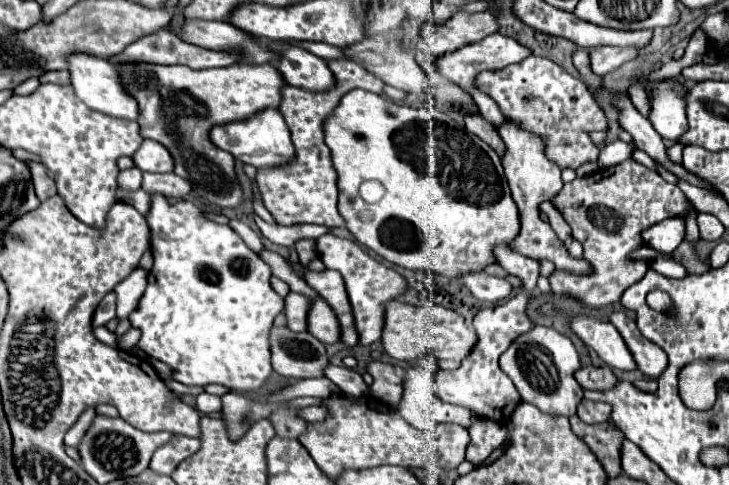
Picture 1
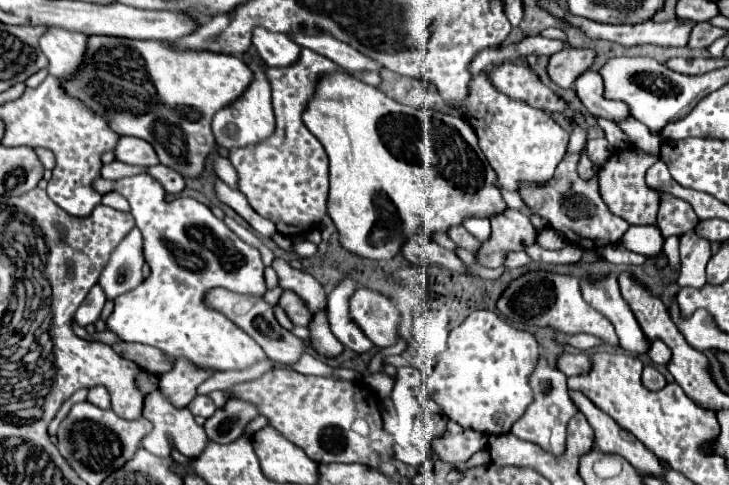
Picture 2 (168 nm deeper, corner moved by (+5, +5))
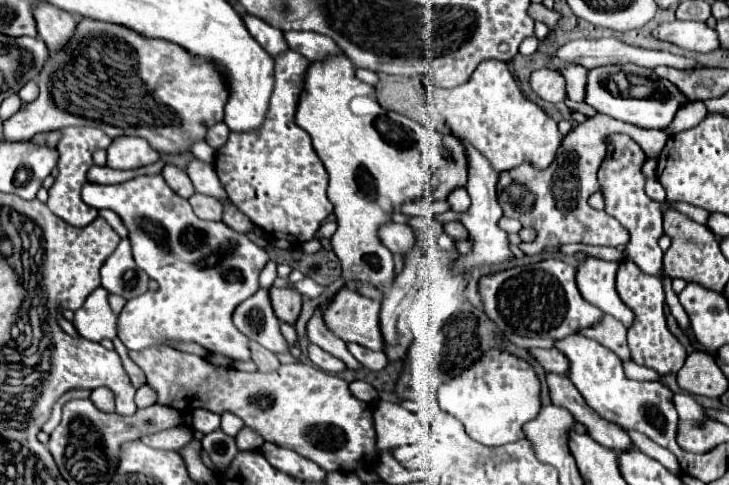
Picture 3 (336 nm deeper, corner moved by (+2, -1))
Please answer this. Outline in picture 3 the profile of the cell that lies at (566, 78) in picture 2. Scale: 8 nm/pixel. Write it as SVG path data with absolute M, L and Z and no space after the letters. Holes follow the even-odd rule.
M542 68L542 70L532 72L530 84L532 84L532 90L542 100L548 100L548 102L554 102L554 104L566 100L566 96L564 96L564 76L560 76L560 70L556 70L556 68Z

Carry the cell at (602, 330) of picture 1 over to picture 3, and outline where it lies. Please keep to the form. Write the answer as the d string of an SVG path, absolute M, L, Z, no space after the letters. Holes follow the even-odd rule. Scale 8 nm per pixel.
M552 258L480 278L480 298L484 312L500 326L502 332L530 338L560 340L564 336L600 324L600 318L604 316L578 292L576 268Z

